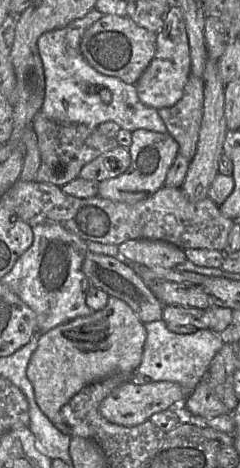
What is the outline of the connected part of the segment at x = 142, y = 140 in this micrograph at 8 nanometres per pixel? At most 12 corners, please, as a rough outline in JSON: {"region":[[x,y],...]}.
{"region":[[131,132],[131,163],[98,195],[136,203],[162,187],[178,155],[168,133]]}

